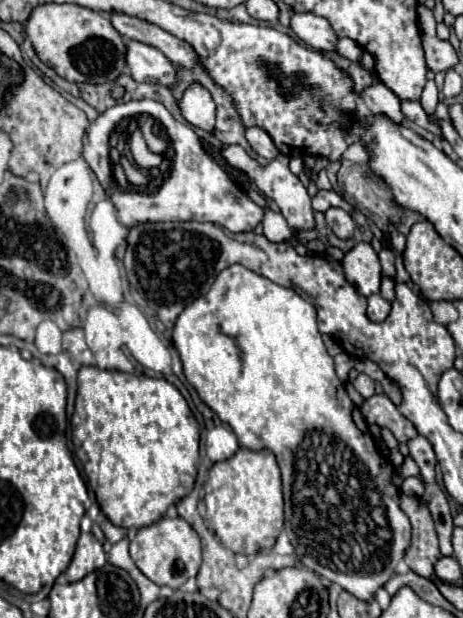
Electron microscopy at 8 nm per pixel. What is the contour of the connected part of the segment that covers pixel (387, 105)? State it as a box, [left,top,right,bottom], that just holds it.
[356,82,402,122]

